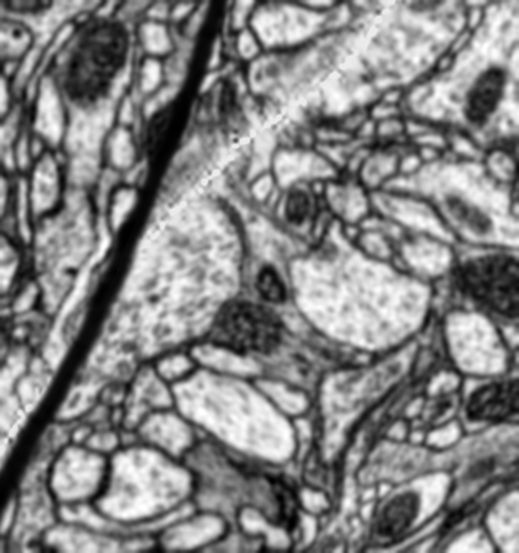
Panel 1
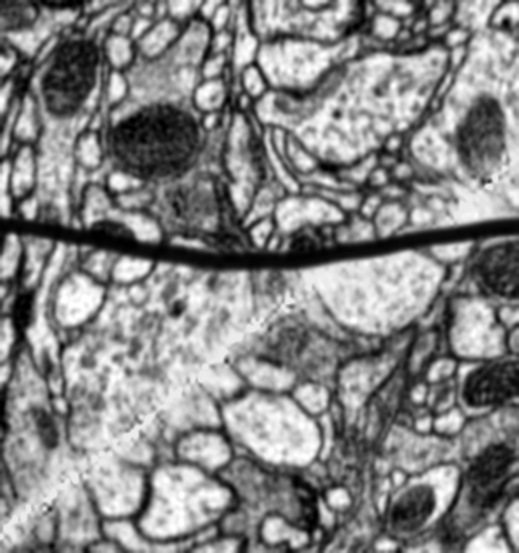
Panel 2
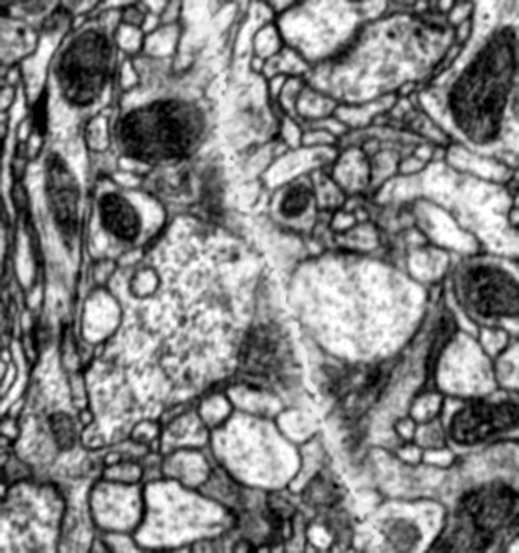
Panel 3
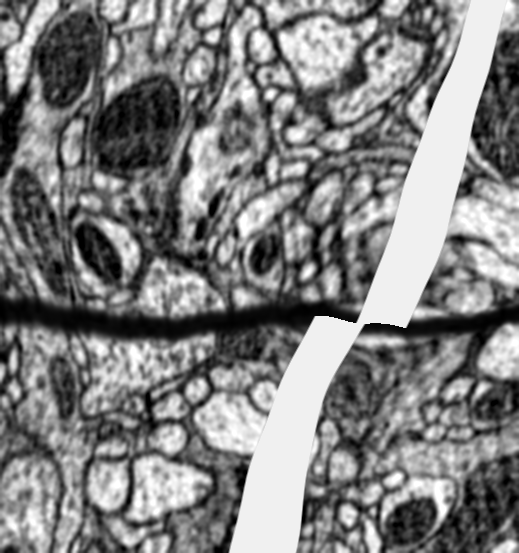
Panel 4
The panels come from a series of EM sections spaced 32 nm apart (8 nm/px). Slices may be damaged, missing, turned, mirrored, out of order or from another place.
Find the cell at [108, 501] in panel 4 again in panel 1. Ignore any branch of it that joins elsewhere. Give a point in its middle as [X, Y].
[76, 476]

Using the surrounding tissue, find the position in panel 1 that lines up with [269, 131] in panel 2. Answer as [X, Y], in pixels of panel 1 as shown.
[260, 100]

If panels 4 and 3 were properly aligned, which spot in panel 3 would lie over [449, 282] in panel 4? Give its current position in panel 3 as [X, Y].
[412, 246]

